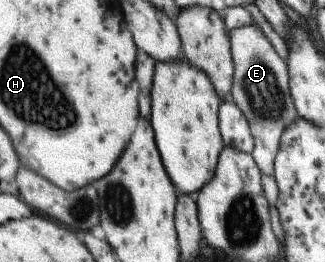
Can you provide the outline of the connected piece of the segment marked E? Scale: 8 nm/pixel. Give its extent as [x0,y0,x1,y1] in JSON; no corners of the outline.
[229,25,298,175]

